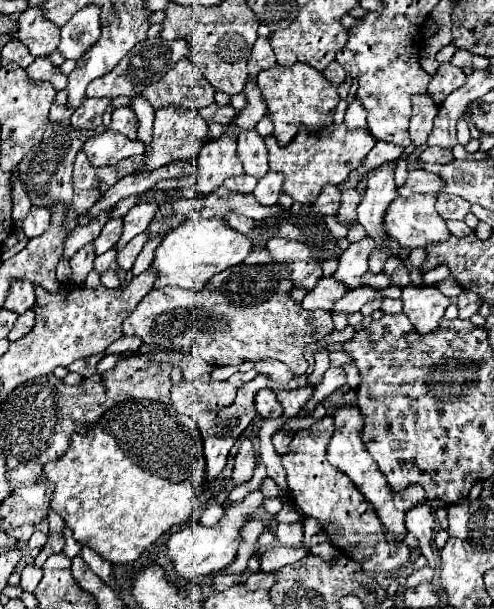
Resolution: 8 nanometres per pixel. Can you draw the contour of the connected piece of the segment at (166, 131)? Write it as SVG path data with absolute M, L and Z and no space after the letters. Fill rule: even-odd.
M176 105L156 109L154 141L152 141L152 151L146 153L146 171L158 169L160 165L168 165L178 159L196 157L206 143L206 135L208 135L208 123L202 121L202 117L198 117L198 111L182 109Z

